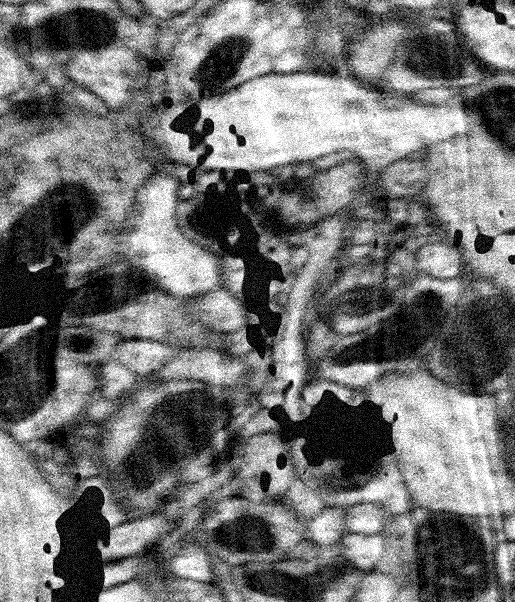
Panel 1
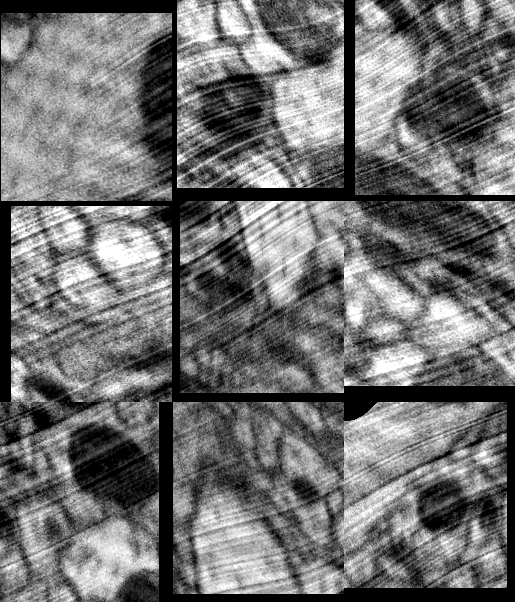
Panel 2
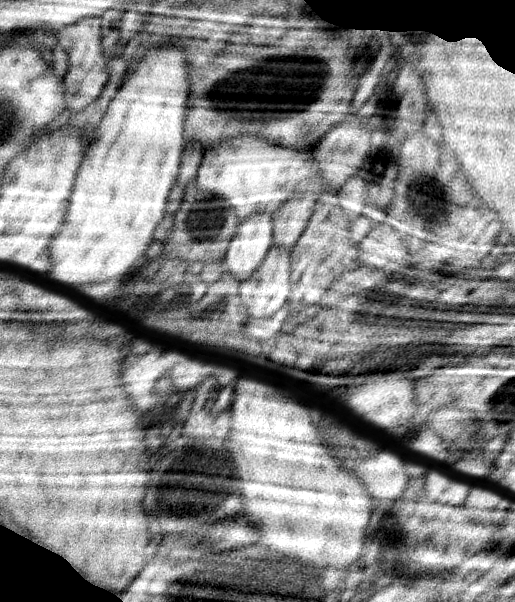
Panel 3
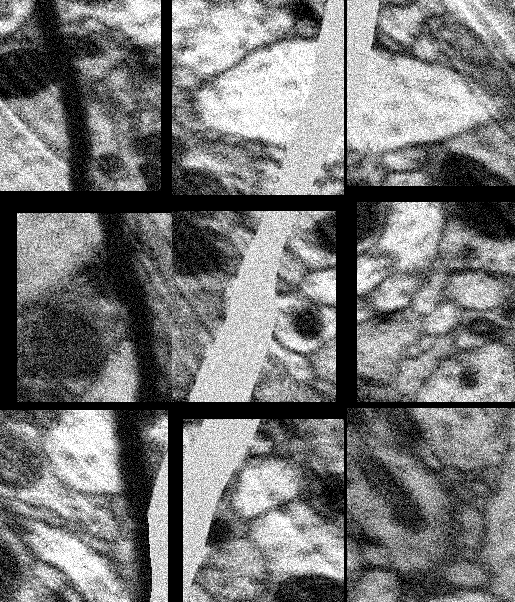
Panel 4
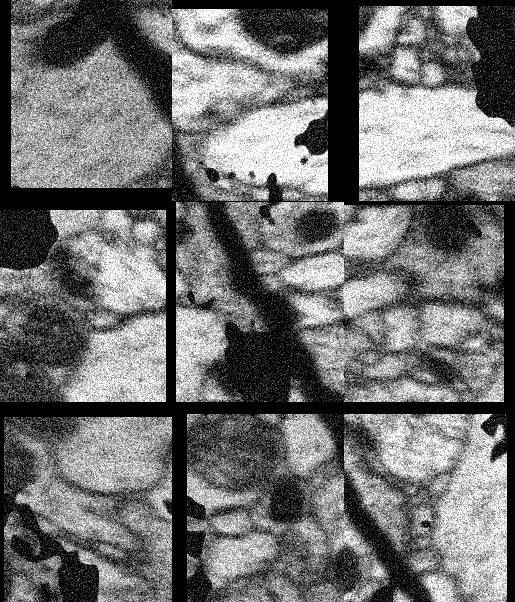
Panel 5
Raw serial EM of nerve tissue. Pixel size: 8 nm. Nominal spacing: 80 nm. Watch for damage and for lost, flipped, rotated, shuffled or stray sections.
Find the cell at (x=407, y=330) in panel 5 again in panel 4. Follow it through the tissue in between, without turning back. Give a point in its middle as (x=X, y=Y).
(x=443, y=320)

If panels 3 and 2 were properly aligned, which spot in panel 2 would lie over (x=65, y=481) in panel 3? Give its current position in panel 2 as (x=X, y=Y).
(x=45, y=158)

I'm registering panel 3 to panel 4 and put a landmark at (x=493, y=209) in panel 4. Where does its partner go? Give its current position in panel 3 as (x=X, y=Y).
(x=272, y=88)

